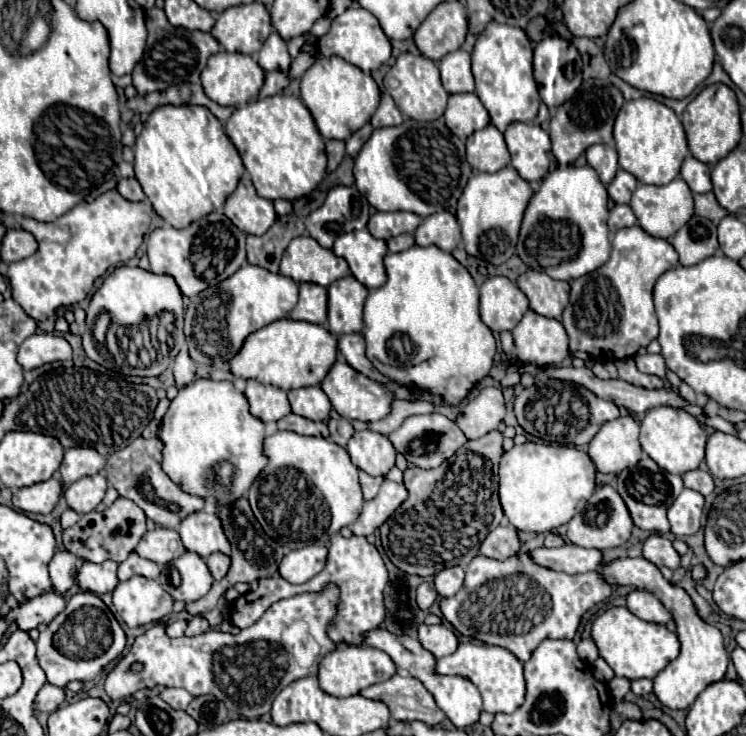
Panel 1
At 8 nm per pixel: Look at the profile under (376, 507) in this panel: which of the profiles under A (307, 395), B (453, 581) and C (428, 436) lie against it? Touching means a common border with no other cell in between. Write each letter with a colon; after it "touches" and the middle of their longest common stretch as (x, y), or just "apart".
A: apart
B: apart
C: apart

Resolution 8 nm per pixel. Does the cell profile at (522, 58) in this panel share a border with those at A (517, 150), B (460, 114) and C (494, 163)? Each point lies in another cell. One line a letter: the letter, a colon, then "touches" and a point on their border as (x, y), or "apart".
A: touches (519, 121)
B: touches (483, 105)
C: touches (496, 127)

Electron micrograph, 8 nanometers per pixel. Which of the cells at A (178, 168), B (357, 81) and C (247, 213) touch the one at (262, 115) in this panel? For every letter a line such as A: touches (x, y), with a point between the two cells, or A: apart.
A: touches (235, 147)
B: touches (312, 116)
C: touches (255, 188)

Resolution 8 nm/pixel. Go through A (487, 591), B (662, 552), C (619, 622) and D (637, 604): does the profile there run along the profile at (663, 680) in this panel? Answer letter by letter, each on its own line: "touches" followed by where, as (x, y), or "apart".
A: touches (604, 579)
B: touches (650, 561)
C: touches (673, 658)
D: touches (656, 598)

